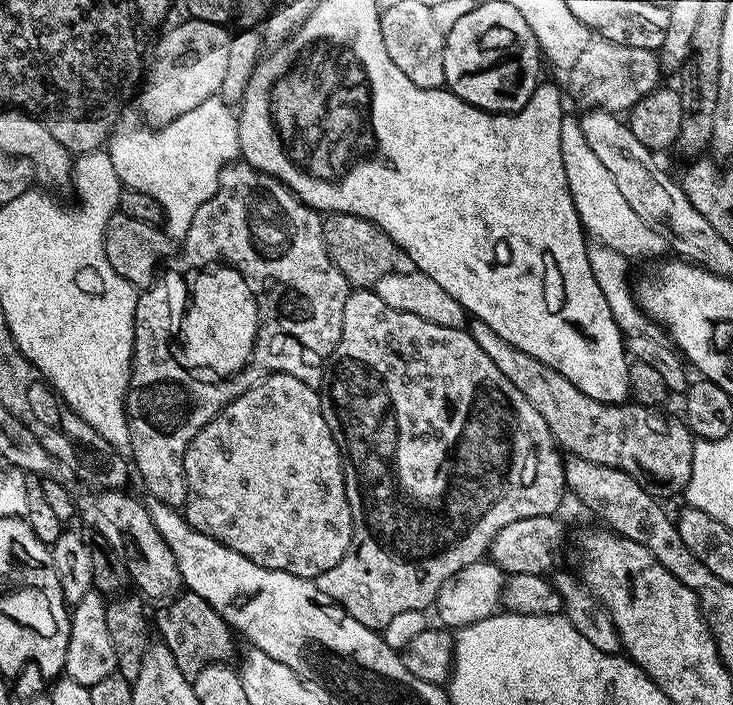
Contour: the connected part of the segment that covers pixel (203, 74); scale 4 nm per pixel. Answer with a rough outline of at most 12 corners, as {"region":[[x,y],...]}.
{"region":[[185,19],[147,65],[140,112],[167,122],[221,91],[232,36]]}

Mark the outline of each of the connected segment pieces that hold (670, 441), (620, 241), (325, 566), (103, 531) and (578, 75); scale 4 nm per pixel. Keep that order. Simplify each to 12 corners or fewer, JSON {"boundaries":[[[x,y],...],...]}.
{"boundaries":[[[486,322],[468,331],[569,455],[683,493],[695,439],[635,402],[598,402]],[[562,122],[562,166],[597,245],[647,262],[669,255],[590,150]],[[265,375],[185,452],[190,526],[315,580],[346,554],[320,392]],[[115,489],[76,492],[87,529],[119,548],[147,599],[183,587],[147,505]],[[593,39],[566,72],[588,110],[627,113],[661,87],[651,48]]]}

